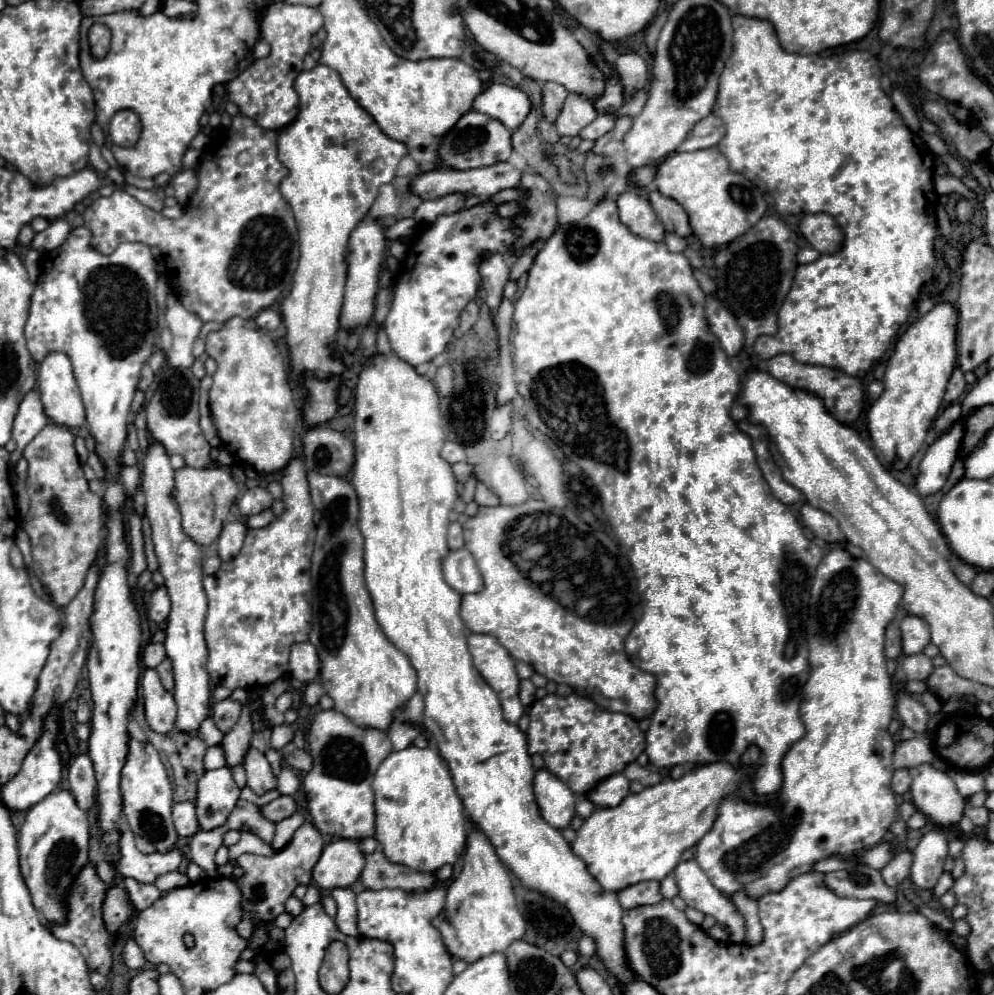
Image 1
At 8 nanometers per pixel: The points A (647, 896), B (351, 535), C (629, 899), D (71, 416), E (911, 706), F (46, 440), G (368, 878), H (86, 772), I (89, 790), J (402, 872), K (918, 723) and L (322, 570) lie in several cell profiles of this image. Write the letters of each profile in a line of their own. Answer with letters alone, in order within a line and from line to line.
A C
B L
D
E K
F
G J
H I

